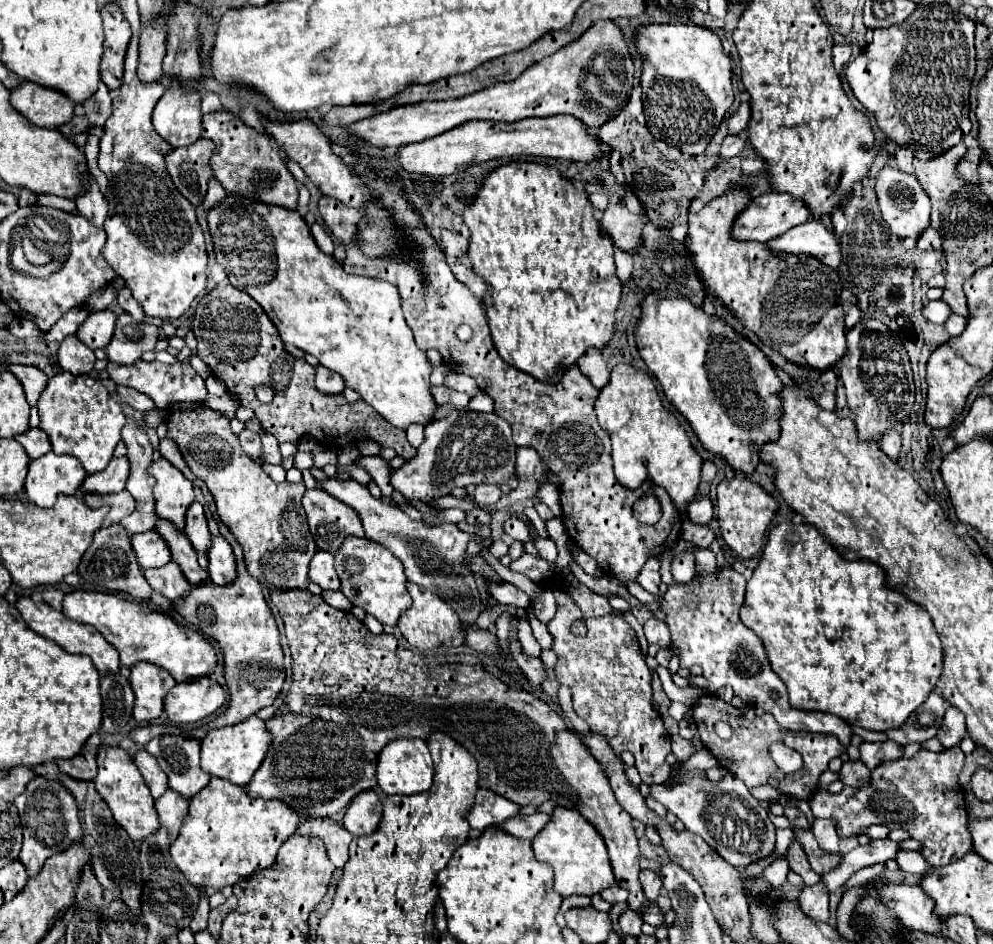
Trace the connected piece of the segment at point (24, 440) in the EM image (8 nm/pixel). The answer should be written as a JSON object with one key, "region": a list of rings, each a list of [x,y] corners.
{"region":[[[30,429],[28,433],[22,433],[20,437],[16,437],[16,441],[24,445],[24,449],[26,449],[30,459],[38,459],[38,457],[42,457],[42,455],[52,451],[50,439],[42,429]]]}

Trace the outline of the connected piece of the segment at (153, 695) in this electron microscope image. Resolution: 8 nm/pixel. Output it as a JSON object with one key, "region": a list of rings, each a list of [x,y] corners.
{"region":[[[140,661],[130,669],[130,683],[136,697],[132,715],[140,723],[150,723],[162,715],[164,697],[176,685],[166,669],[148,661]]]}

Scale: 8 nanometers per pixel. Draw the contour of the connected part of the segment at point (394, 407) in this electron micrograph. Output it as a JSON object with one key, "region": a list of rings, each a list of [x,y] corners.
{"region":[[[228,193],[218,207],[208,211],[208,227],[214,241],[214,253],[220,267],[224,267],[230,283],[246,291],[260,303],[272,323],[278,327],[284,343],[292,343],[314,355],[324,367],[340,373],[346,387],[360,393],[360,397],[374,407],[390,425],[406,429],[410,423],[432,421],[436,403],[430,395],[430,363],[426,353],[414,343],[408,327],[398,289],[382,279],[348,275],[342,265],[318,249],[310,227],[296,209],[266,205],[254,199],[238,199],[238,193]]]}

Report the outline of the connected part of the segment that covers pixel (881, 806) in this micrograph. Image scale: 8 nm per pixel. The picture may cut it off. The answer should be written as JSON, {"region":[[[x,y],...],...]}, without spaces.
{"region":[[[950,747],[940,753],[920,749],[912,759],[896,759],[876,767],[872,771],[872,781],[866,787],[860,789],[844,787],[838,795],[828,791],[818,791],[816,799],[810,801],[810,807],[816,817],[832,819],[840,837],[854,837],[858,833],[858,827],[866,827],[870,823],[880,823],[886,825],[888,829],[904,829],[912,839],[922,843],[922,847],[926,849],[926,861],[932,867],[950,865],[962,859],[962,855],[972,849],[972,841],[968,841],[968,829],[966,829],[968,813],[966,813],[964,793],[958,785],[958,775],[962,771],[962,765],[964,765],[964,753],[960,747]]]}

